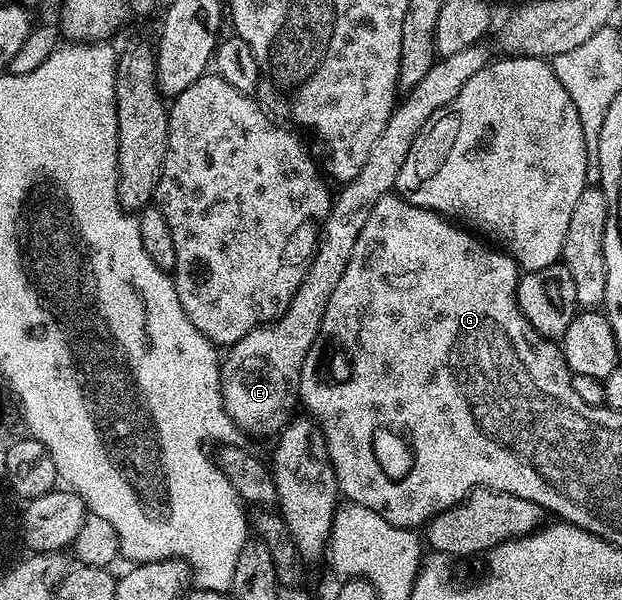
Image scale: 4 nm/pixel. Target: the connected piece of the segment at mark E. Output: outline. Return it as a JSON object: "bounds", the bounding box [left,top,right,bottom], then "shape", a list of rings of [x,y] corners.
{"bounds":[220,44,490,436],"shape":[[[477,44],[454,52],[454,56],[437,57],[430,72],[399,99],[386,128],[382,128],[382,136],[374,140],[374,148],[370,148],[370,156],[366,156],[366,164],[362,164],[358,176],[343,183],[339,187],[340,195],[337,193],[333,197],[328,217],[322,222],[316,255],[308,263],[306,276],[298,292],[294,292],[288,311],[227,347],[220,368],[220,396],[233,427],[240,429],[241,426],[248,434],[276,436],[288,425],[294,414],[292,409],[298,406],[302,364],[306,356],[313,353],[316,337],[321,337],[320,325],[326,304],[330,304],[330,296],[334,296],[334,288],[338,288],[338,280],[342,280],[342,272],[346,272],[346,264],[350,264],[350,255],[354,253],[354,244],[370,216],[370,208],[374,208],[382,196],[393,193],[406,152],[410,152],[410,144],[414,144],[426,120],[450,104],[474,72],[488,65],[490,55],[482,47]]]}

